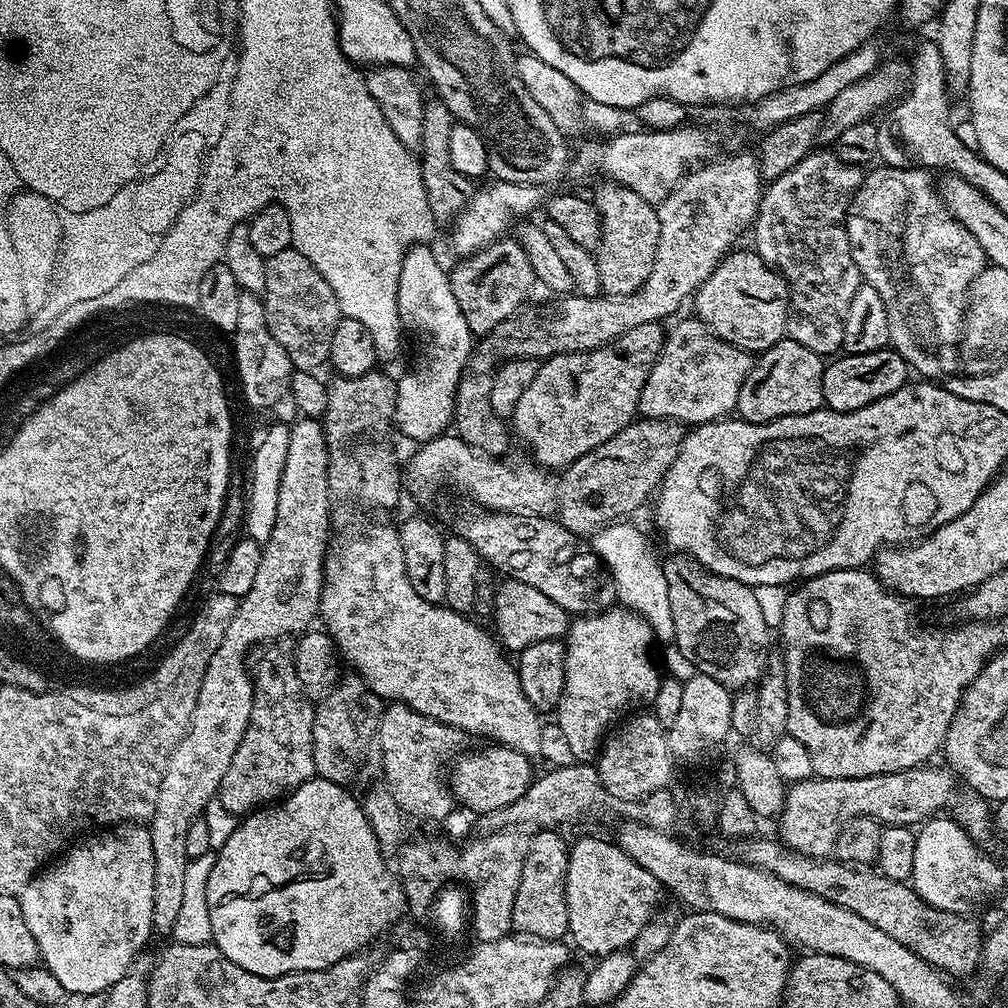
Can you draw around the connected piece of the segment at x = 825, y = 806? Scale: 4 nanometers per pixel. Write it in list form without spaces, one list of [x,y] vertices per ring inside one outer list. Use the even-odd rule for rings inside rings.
[[[948,766],[932,767],[907,768],[904,772],[874,774],[866,778],[799,780],[787,789],[784,808],[778,817],[778,840],[800,856],[823,860],[835,853],[838,834],[859,816],[879,820],[884,826],[920,826],[943,813],[943,808],[957,799],[956,772]]]

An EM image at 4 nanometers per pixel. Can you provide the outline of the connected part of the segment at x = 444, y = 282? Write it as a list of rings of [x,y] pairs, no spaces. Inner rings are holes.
[[[427,243],[415,244],[408,249],[402,262],[402,274],[398,276],[398,314],[400,323],[405,329],[412,331],[416,339],[416,369],[408,372],[404,377],[396,380],[396,414],[395,427],[400,427],[404,436],[409,436],[415,442],[432,440],[436,436],[443,436],[452,424],[452,411],[456,408],[456,391],[461,377],[469,367],[468,359],[474,356],[474,337],[470,326],[466,326],[466,317],[454,298],[452,281],[449,273],[444,272],[440,260],[428,249]]]

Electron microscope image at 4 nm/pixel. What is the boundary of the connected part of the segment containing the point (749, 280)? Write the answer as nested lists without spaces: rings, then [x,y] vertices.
[[[752,250],[729,252],[696,291],[694,303],[695,315],[708,330],[743,352],[768,352],[788,331],[788,282]]]

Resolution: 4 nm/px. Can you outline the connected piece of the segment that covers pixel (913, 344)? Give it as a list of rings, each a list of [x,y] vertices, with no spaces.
[[[873,167],[848,203],[844,221],[852,257],[863,283],[882,294],[886,318],[890,318],[890,347],[907,362],[917,377],[940,382],[961,371],[960,345],[968,307],[968,291],[986,267],[986,257],[978,238],[954,218],[940,197],[937,185],[923,168]]]

